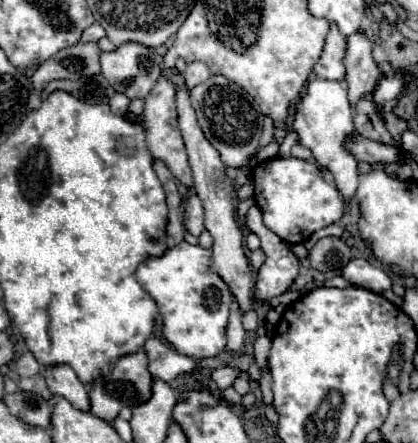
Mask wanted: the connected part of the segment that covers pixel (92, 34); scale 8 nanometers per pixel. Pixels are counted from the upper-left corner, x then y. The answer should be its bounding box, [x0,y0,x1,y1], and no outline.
[81,23,105,43]

